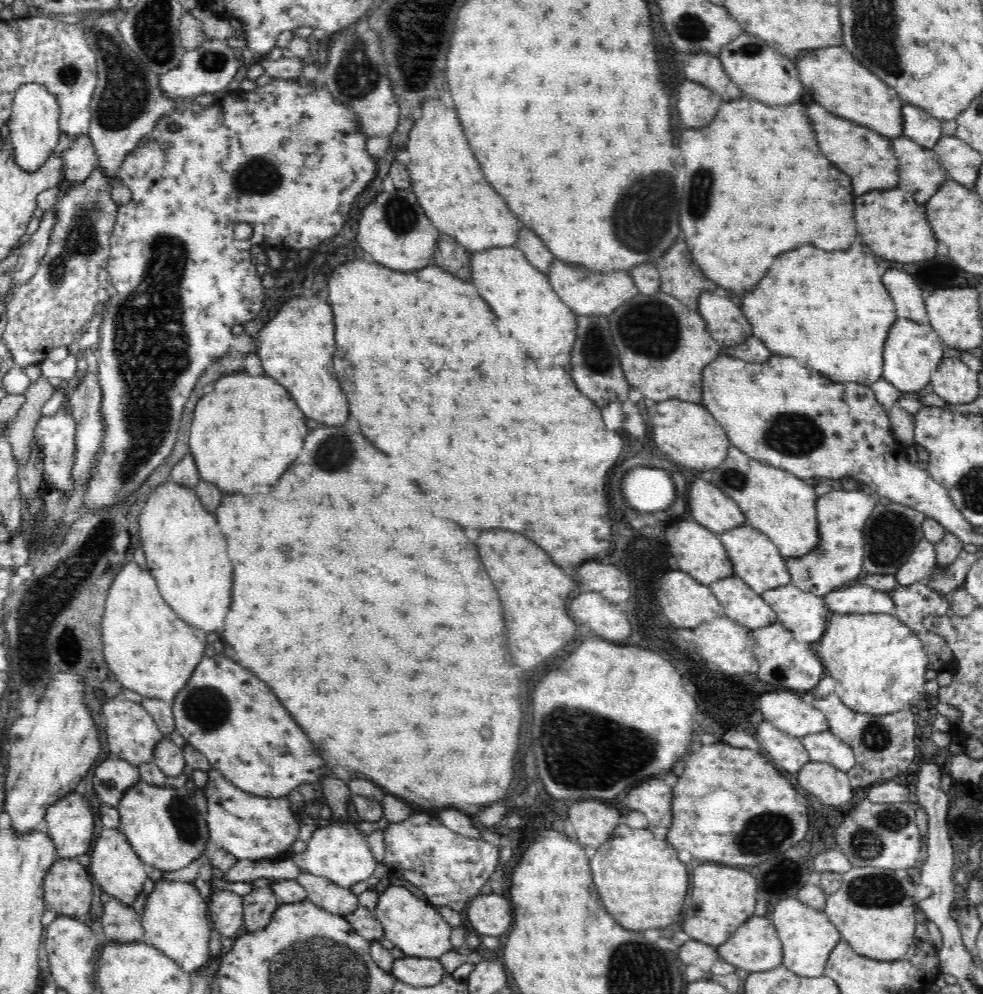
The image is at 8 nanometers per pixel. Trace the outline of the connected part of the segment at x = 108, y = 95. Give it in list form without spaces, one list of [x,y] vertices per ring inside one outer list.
[[[122,8],[96,14],[86,12],[84,15],[87,16],[86,22],[82,22],[86,41],[97,59],[97,85],[89,104],[92,120],[87,134],[94,145],[97,168],[101,168],[107,178],[119,185],[121,180],[117,174],[126,155],[141,143],[144,135],[155,127],[160,118],[174,114],[177,100],[161,92],[160,74],[146,69],[124,45],[118,30],[118,24],[125,16]]]

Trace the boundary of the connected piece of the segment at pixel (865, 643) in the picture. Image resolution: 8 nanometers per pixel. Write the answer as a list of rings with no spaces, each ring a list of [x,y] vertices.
[[[833,613],[826,630],[811,648],[824,656],[826,668],[836,678],[836,694],[852,710],[892,714],[927,696],[924,674],[929,662],[923,642],[893,614]]]

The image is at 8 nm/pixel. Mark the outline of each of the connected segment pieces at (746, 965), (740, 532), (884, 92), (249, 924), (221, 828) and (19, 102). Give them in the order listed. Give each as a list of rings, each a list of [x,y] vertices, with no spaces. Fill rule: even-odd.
[[[752,915],[747,918],[715,951],[723,961],[749,973],[770,971],[782,965],[782,943],[779,942],[777,930],[766,916]]]
[[[749,525],[732,527],[719,535],[723,548],[726,549],[727,557],[733,565],[733,574],[741,578],[754,592],[761,595],[764,591],[774,587],[790,583],[790,573],[787,572],[777,546],[762,532],[755,530]]]
[[[842,46],[818,47],[814,50],[799,52],[794,58],[795,70],[804,89],[813,96],[814,104],[820,105],[823,110],[841,117],[860,126],[869,127],[878,134],[889,139],[898,138],[903,131],[902,114],[900,113],[903,101],[898,94],[883,80],[880,80],[871,70],[856,62],[854,56]]]
[[[264,886],[253,889],[250,893],[241,897],[243,915],[240,928],[252,933],[268,926],[275,907],[280,903],[271,889]]]
[[[216,769],[208,772],[208,784],[203,787],[208,798],[209,838],[213,848],[222,848],[236,858],[258,860],[276,860],[288,857],[291,846],[298,840],[300,823],[292,816],[291,802],[288,797],[262,798],[240,790],[227,781]]]
[[[36,82],[21,84],[16,90],[12,103],[12,114],[6,123],[8,129],[8,147],[11,153],[12,164],[16,164],[27,173],[36,172],[53,153],[54,147],[60,138],[58,118],[60,110],[57,97],[48,92],[44,86]]]

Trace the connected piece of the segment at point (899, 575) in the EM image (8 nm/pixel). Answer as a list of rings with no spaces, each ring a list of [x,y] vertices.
[[[921,537],[918,544],[915,544],[913,553],[895,572],[897,583],[908,586],[922,582],[922,580],[929,580],[931,570],[936,562],[935,545],[928,541],[926,537]]]

